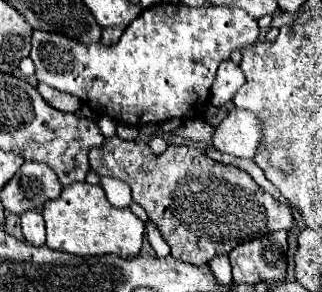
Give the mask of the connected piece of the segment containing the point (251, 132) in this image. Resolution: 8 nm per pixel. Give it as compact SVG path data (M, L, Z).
M232 109L230 115L216 127L214 147L222 153L254 161L262 143L262 123L254 113Z

